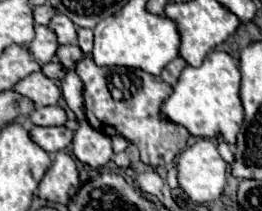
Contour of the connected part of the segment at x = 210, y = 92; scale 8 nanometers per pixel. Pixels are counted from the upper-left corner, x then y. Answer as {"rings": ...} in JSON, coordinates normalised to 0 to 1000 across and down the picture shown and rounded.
{"rings":[[[809,242],[786,261],[763,318],[710,308],[656,422],[656,450],[618,498],[626,564],[672,592],[702,592],[733,649],[824,659],[847,640],[863,678],[901,678],[901,640],[931,573],[931,526],[908,460],[916,336],[870,251]]]}

